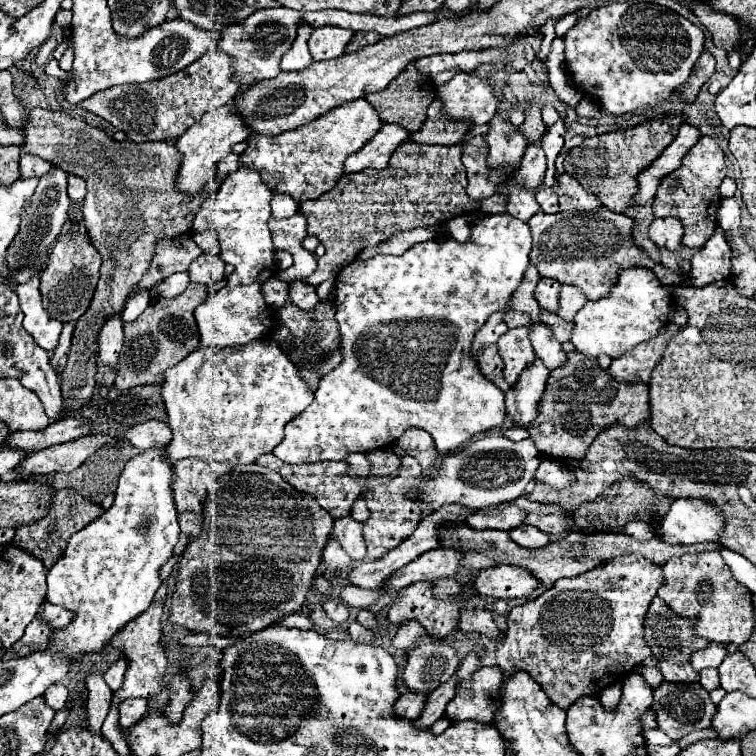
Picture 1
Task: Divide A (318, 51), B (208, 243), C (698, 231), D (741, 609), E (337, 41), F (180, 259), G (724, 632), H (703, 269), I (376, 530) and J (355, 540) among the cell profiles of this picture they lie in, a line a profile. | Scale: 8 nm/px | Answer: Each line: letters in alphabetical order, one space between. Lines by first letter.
A E
B
C
D G
F
H
I
J

